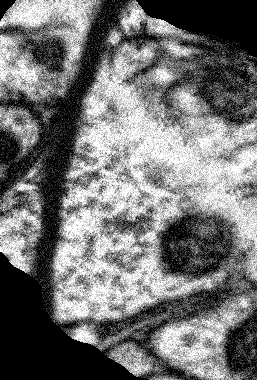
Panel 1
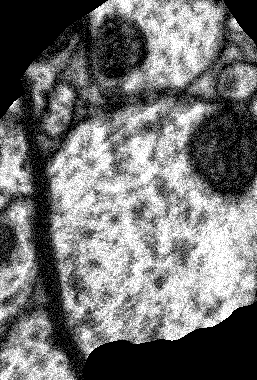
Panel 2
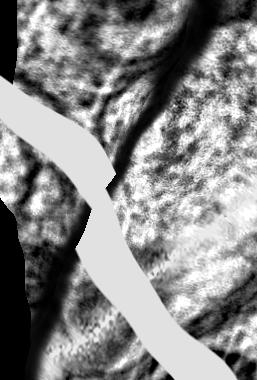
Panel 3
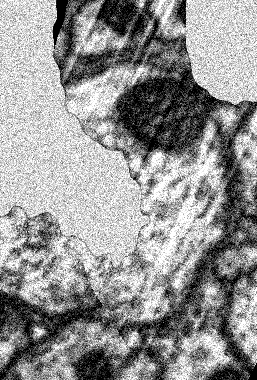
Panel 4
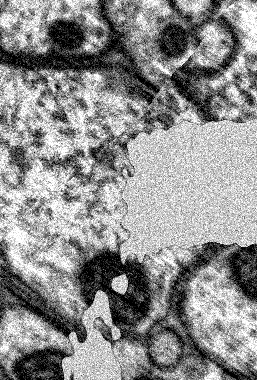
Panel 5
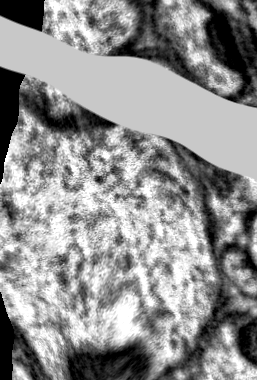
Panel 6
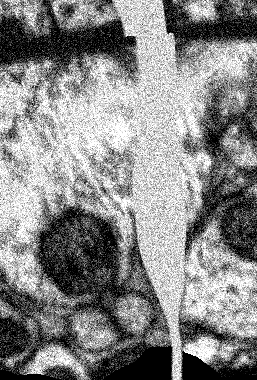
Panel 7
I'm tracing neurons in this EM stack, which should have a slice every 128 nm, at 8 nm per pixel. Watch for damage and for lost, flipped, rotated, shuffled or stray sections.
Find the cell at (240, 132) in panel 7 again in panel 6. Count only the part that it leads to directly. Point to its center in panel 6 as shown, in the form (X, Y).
(235, 263)

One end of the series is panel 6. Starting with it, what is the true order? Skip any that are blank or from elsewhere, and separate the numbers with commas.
6, 2, 4, 7, 3, 5, 1

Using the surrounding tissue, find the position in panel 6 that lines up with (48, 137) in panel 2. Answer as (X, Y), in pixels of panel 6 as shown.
(231, 245)

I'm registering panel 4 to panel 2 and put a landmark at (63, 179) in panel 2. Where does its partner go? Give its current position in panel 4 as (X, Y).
(170, 262)

